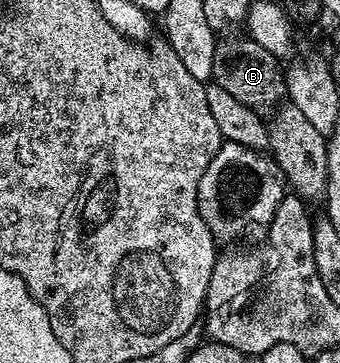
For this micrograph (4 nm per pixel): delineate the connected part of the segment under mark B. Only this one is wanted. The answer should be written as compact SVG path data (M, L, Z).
M250 37L230 38L227 42L222 40L218 42L214 53L212 82L213 85L224 88L228 96L240 100L240 104L252 108L252 112L266 116L275 108L281 107L287 97L286 75L283 67L278 67L278 64L280 64L279 59L272 52L265 51Z

